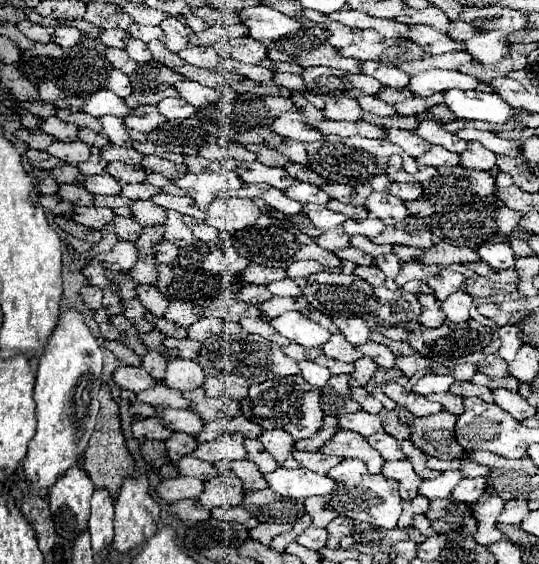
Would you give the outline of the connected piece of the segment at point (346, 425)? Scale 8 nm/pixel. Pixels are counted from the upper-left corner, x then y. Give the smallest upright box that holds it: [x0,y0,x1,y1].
[339,412,381,436]

